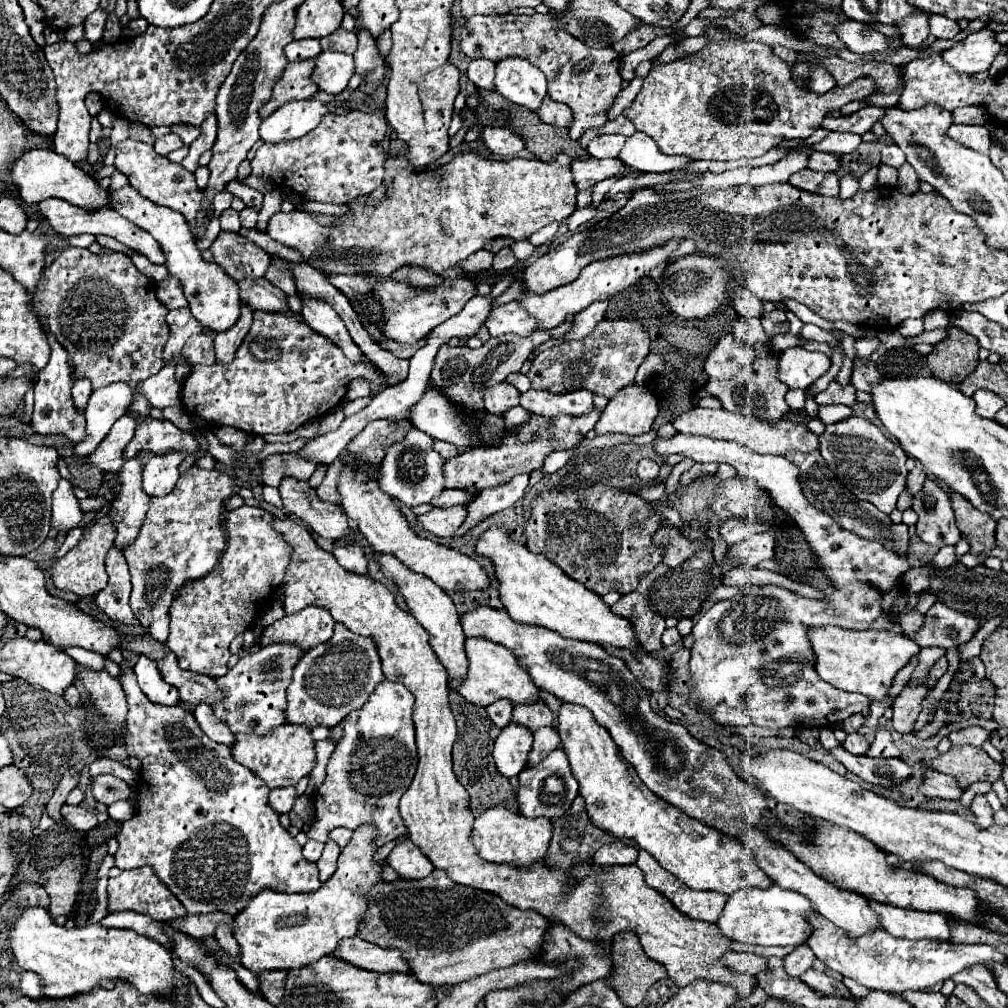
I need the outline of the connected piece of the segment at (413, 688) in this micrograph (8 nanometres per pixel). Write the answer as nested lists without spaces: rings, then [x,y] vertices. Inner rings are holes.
[[[276,519],[272,525],[294,547],[292,561],[284,577],[286,615],[304,609],[306,605],[320,605],[332,613],[334,621],[344,623],[350,631],[374,637],[386,679],[402,683],[416,699],[414,727],[418,767],[414,781],[400,799],[400,815],[404,819],[408,839],[422,849],[434,867],[444,869],[454,883],[496,893],[518,909],[534,909],[586,941],[606,943],[620,931],[634,931],[640,937],[644,953],[662,963],[668,977],[678,987],[684,987],[694,979],[732,983],[738,989],[738,999],[748,999],[756,987],[756,977],[732,973],[720,965],[720,957],[730,951],[730,939],[720,933],[718,925],[690,919],[678,911],[662,893],[644,883],[642,871],[636,865],[626,865],[628,869],[620,869],[620,865],[604,867],[588,861],[584,865],[588,875],[574,879],[574,865],[570,869],[560,869],[548,867],[546,861],[536,861],[530,867],[512,867],[506,863],[490,863],[480,859],[470,841],[472,827],[464,825],[464,821],[474,821],[468,807],[468,793],[452,771],[456,721],[450,711],[448,673],[430,647],[426,629],[410,613],[396,605],[392,593],[382,583],[366,575],[344,571],[332,553],[316,545],[304,525],[292,519]]]

